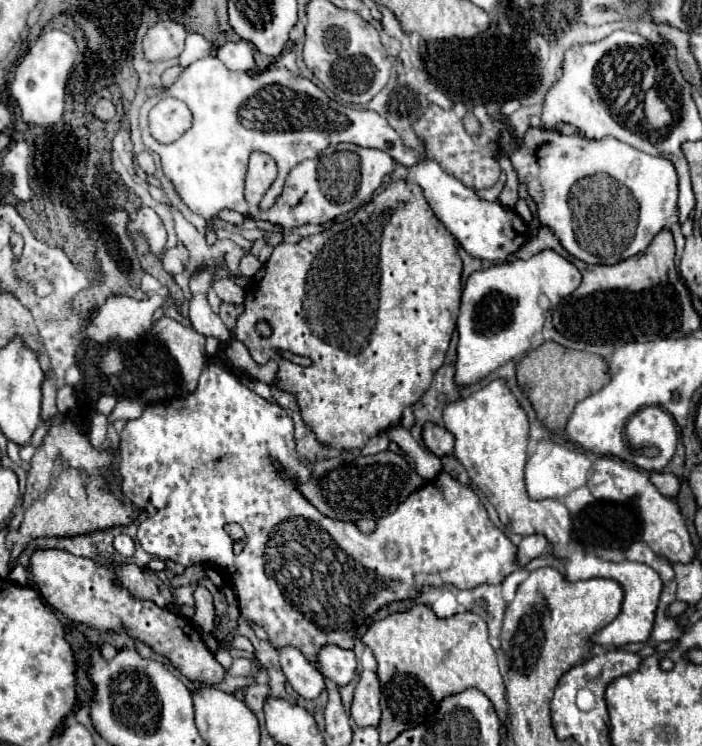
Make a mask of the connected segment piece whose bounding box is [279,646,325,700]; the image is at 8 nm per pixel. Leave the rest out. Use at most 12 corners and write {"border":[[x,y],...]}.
{"border":[[297,648],[279,650],[287,682],[301,698],[323,692],[323,674]]}

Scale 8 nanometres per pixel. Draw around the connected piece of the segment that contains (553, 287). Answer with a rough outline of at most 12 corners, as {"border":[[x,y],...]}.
{"border":[[553,250],[473,272],[453,382],[521,358],[581,284]]}

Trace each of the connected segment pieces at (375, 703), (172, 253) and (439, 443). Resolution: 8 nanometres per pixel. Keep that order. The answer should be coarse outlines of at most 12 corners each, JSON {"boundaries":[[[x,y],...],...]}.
{"boundaries":[[[365,670],[355,688],[351,718],[359,728],[379,726],[377,674]],[[183,244],[165,250],[163,268],[171,276],[185,270],[189,252]],[[431,422],[423,426],[425,446],[439,458],[453,454],[453,434]]]}

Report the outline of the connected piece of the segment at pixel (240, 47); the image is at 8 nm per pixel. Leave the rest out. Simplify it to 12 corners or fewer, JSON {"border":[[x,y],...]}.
{"border":[[245,40],[227,42],[217,58],[229,70],[251,72],[255,60]]}

